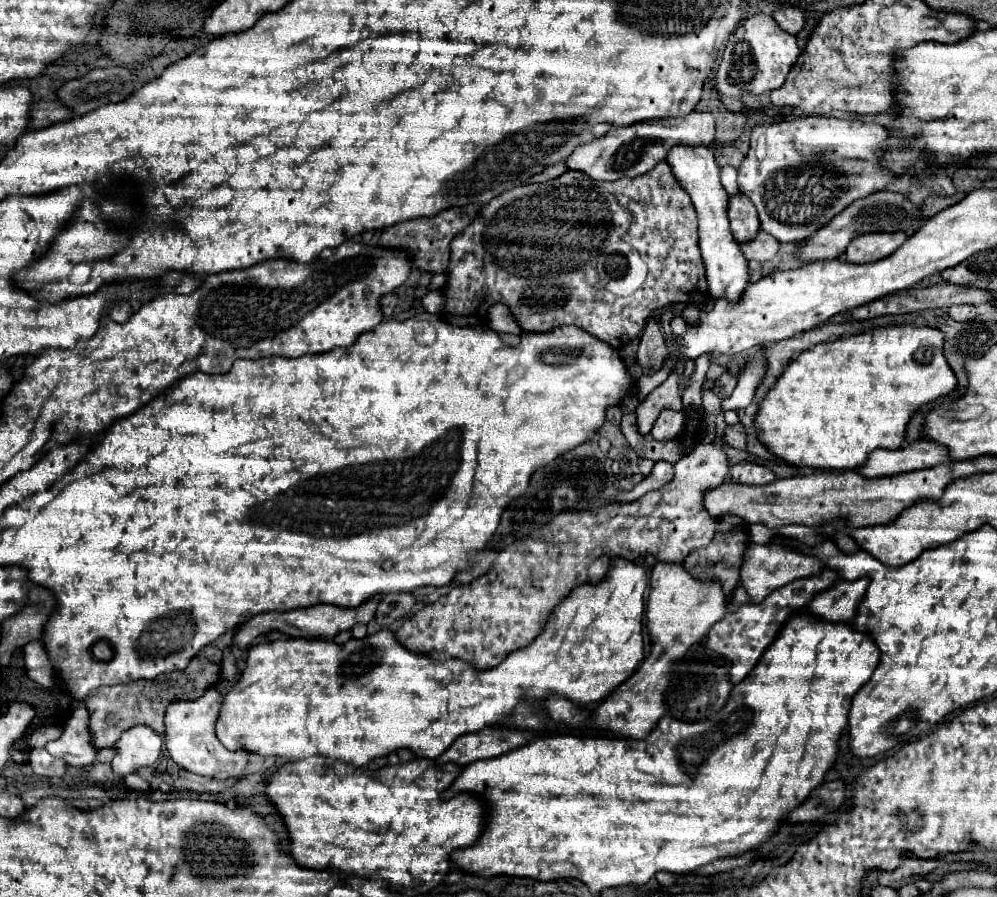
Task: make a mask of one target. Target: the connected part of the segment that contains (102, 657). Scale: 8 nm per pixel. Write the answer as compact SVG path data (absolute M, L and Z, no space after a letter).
M100 641L100 643L94 645L92 655L94 655L94 659L98 659L98 661L108 661L108 659L112 659L112 647L110 647L108 643Z

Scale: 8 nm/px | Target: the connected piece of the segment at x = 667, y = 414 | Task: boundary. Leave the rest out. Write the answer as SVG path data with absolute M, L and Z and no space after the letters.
M664 409L660 413L660 417L656 419L650 435L656 441L670 441L674 439L684 425L684 411L672 411L672 409Z

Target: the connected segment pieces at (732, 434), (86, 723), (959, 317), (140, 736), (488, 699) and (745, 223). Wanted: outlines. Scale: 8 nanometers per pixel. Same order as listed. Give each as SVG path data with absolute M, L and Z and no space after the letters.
M730 425L728 429L726 429L726 443L728 445L732 445L732 447L736 447L736 449L746 449L746 445L748 445L748 437L746 437L746 431L744 431L744 425Z
M78 703L74 709L74 715L68 719L64 733L58 739L46 743L46 751L52 757L64 759L72 767L86 767L96 763L98 749L92 743L90 713L84 703Z
M952 305L948 313L956 321L968 321L968 319L974 319L978 315L978 309L974 305Z
M136 725L124 731L118 739L118 753L112 759L112 771L118 775L128 775L140 767L154 765L162 753L162 737L146 725Z
M610 559L608 565L608 573L600 583L582 583L578 587L574 587L550 613L548 621L542 627L542 633L528 645L522 649L516 649L512 653L508 653L502 663L498 667L490 667L490 669L478 669L468 661L462 659L446 659L446 661L434 661L428 653L414 653L410 649L406 649L392 631L382 629L374 635L366 635L362 639L350 639L344 645L338 645L334 641L326 641L326 639L278 639L278 641L268 641L268 643L256 643L250 647L248 651L248 659L246 659L246 669L240 675L240 681L226 693L224 697L224 707L218 719L218 739L224 743L226 749L240 749L244 747L246 751L258 753L258 755L278 755L278 757L286 757L286 759L304 759L310 755L330 755L336 759L342 759L344 763L350 763L354 767L364 767L370 759L374 757L382 757L388 755L390 751L396 751L400 747L408 747L412 749L418 757L430 757L436 759L440 757L460 735L464 733L472 733L472 731L482 731L488 729L504 719L510 719L514 715L514 709L524 703L528 707L536 707L536 713L544 717L546 725L552 723L552 719L548 717L544 705L548 701L550 695L558 695L558 697L566 697L568 701L572 701L578 707L586 707L586 705L596 705L600 701L604 701L616 687L620 687L620 683L624 683L634 671L636 667L644 661L646 651L644 651L644 595L646 595L646 587L648 587L648 575L646 569L630 559Z
M744 193L730 197L728 219L732 225L732 235L738 243L746 243L754 239L756 233L760 231L760 219L758 219L756 207Z

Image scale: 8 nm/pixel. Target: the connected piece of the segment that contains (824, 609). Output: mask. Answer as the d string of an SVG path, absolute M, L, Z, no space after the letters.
M866 577L856 581L838 581L828 591L814 595L808 609L816 611L816 615L822 615L824 619L852 621L860 601L864 599L866 589L868 589Z

